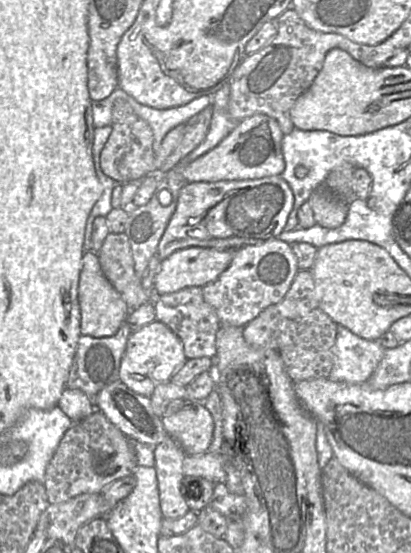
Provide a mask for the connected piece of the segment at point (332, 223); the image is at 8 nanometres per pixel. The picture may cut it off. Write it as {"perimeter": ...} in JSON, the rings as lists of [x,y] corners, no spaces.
{"perimeter":[[[323,185],[312,192],[308,202],[312,207],[314,219],[320,226],[335,229],[345,222],[349,204]]]}

